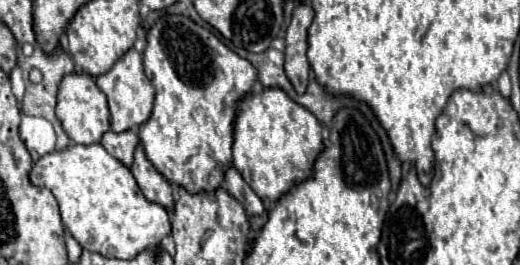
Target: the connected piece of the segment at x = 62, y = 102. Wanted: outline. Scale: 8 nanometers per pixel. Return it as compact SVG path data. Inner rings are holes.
M71 72L63 76L59 90L57 90L57 118L63 124L63 130L75 144L95 144L101 142L101 136L111 128L109 126L109 108L105 94L97 88L95 78L85 72Z

